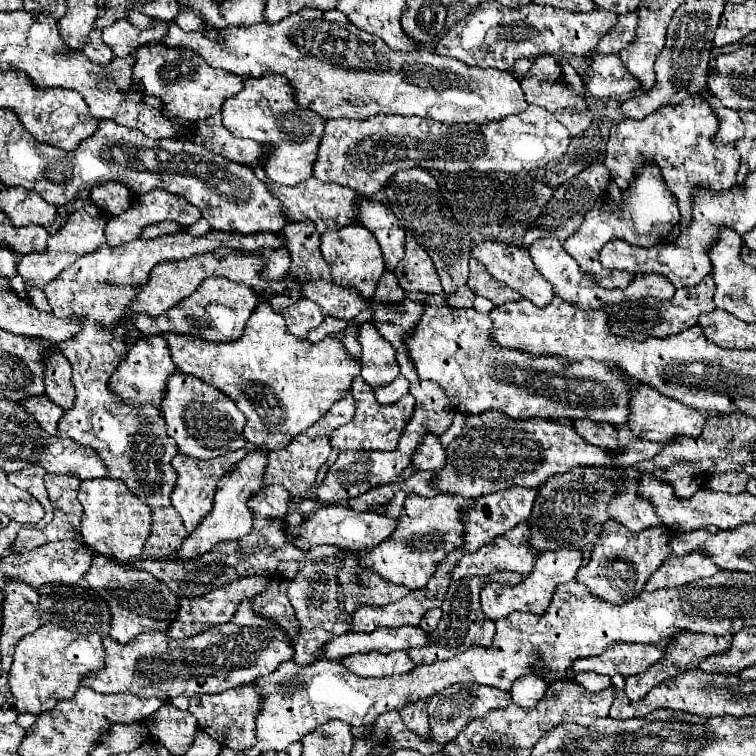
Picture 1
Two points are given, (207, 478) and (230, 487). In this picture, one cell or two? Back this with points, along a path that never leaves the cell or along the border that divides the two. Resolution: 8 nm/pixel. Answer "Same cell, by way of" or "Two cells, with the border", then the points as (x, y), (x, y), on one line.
Two cells, with the border (203, 519), (214, 508), (213, 502), (218, 483), (228, 473), (232, 473), (234, 467), (239, 462), (242, 462), (250, 453)

